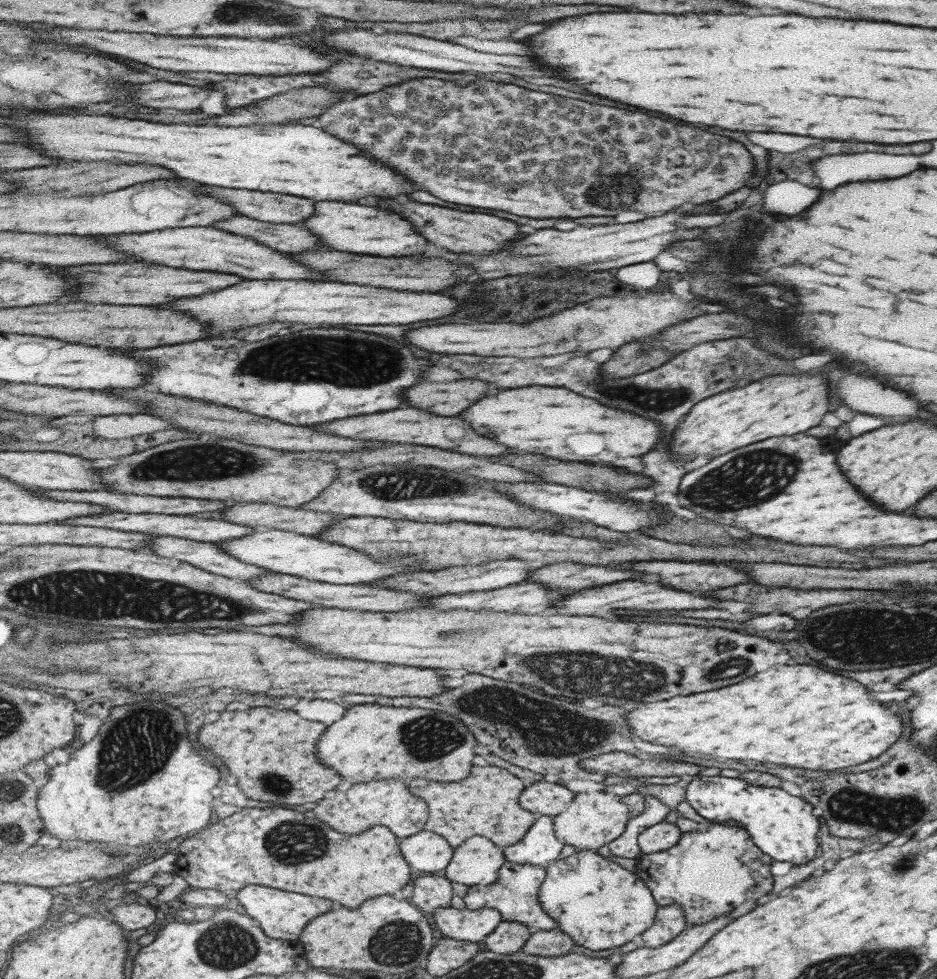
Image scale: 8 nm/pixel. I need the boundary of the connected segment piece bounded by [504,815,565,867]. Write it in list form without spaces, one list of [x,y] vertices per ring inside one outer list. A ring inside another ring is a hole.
[[[539,816],[530,832],[513,846],[504,847],[506,860],[517,864],[535,864],[545,866],[557,860],[563,852],[562,839],[555,834],[553,817]]]

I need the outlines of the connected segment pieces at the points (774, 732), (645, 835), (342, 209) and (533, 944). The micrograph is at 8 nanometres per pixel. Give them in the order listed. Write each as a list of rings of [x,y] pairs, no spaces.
[[[807,664],[773,665],[770,668],[721,690],[642,702],[639,707],[624,714],[624,721],[633,736],[665,746],[669,754],[681,752],[689,756],[695,752],[693,756],[703,754],[723,760],[755,760],[807,770],[839,770],[866,763],[883,754],[900,736],[905,735],[905,724],[899,724],[905,722],[903,718],[887,714],[883,704],[869,700],[867,690],[853,680]]]
[[[658,822],[649,828],[643,829],[636,836],[636,844],[641,854],[658,853],[673,846],[681,836],[675,823]]]
[[[317,202],[317,212],[305,226],[317,234],[329,248],[341,252],[355,252],[355,254],[373,254],[377,256],[413,256],[423,254],[429,242],[413,230],[413,224],[403,220],[399,214],[385,212],[371,206],[361,204],[345,204],[345,202]]]
[[[557,928],[534,931],[522,950],[527,954],[539,956],[563,956],[563,954],[569,954],[573,946],[575,942],[571,935]]]

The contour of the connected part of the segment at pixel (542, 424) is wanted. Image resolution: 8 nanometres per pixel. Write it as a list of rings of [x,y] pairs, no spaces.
[[[531,386],[531,388],[517,388],[517,390],[505,390],[501,394],[495,394],[495,396],[487,396],[483,398],[483,402],[477,402],[471,410],[459,414],[461,418],[467,418],[467,422],[471,422],[471,426],[475,426],[475,430],[479,430],[479,434],[491,434],[491,438],[495,438],[495,442],[503,442],[505,446],[511,446],[513,450],[525,450],[525,452],[533,452],[533,454],[545,454],[545,456],[551,456],[551,458],[559,458],[559,460],[572,460],[573,462],[589,462],[598,463],[598,460],[603,460],[603,463],[610,463],[615,458],[625,458],[625,456],[641,456],[645,452],[649,452],[653,446],[657,446],[661,442],[661,434],[659,434],[659,428],[655,422],[651,420],[645,420],[645,418],[639,418],[639,416],[633,416],[629,412],[619,412],[619,410],[613,410],[613,408],[605,408],[601,406],[598,400],[593,398],[583,398],[581,394],[575,394],[571,390],[565,390],[565,388],[547,388],[547,386]]]

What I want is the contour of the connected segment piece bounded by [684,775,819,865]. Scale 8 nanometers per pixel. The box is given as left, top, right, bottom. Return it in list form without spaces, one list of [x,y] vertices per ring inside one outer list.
[[[701,776],[689,781],[684,792],[684,800],[701,818],[720,825],[735,824],[737,827],[744,828],[749,833],[753,844],[772,860],[799,865],[810,861],[817,854],[818,844],[815,834],[819,828],[819,820],[815,812],[811,814],[811,806],[805,804],[801,797],[789,795],[779,787],[749,785],[737,777]]]

